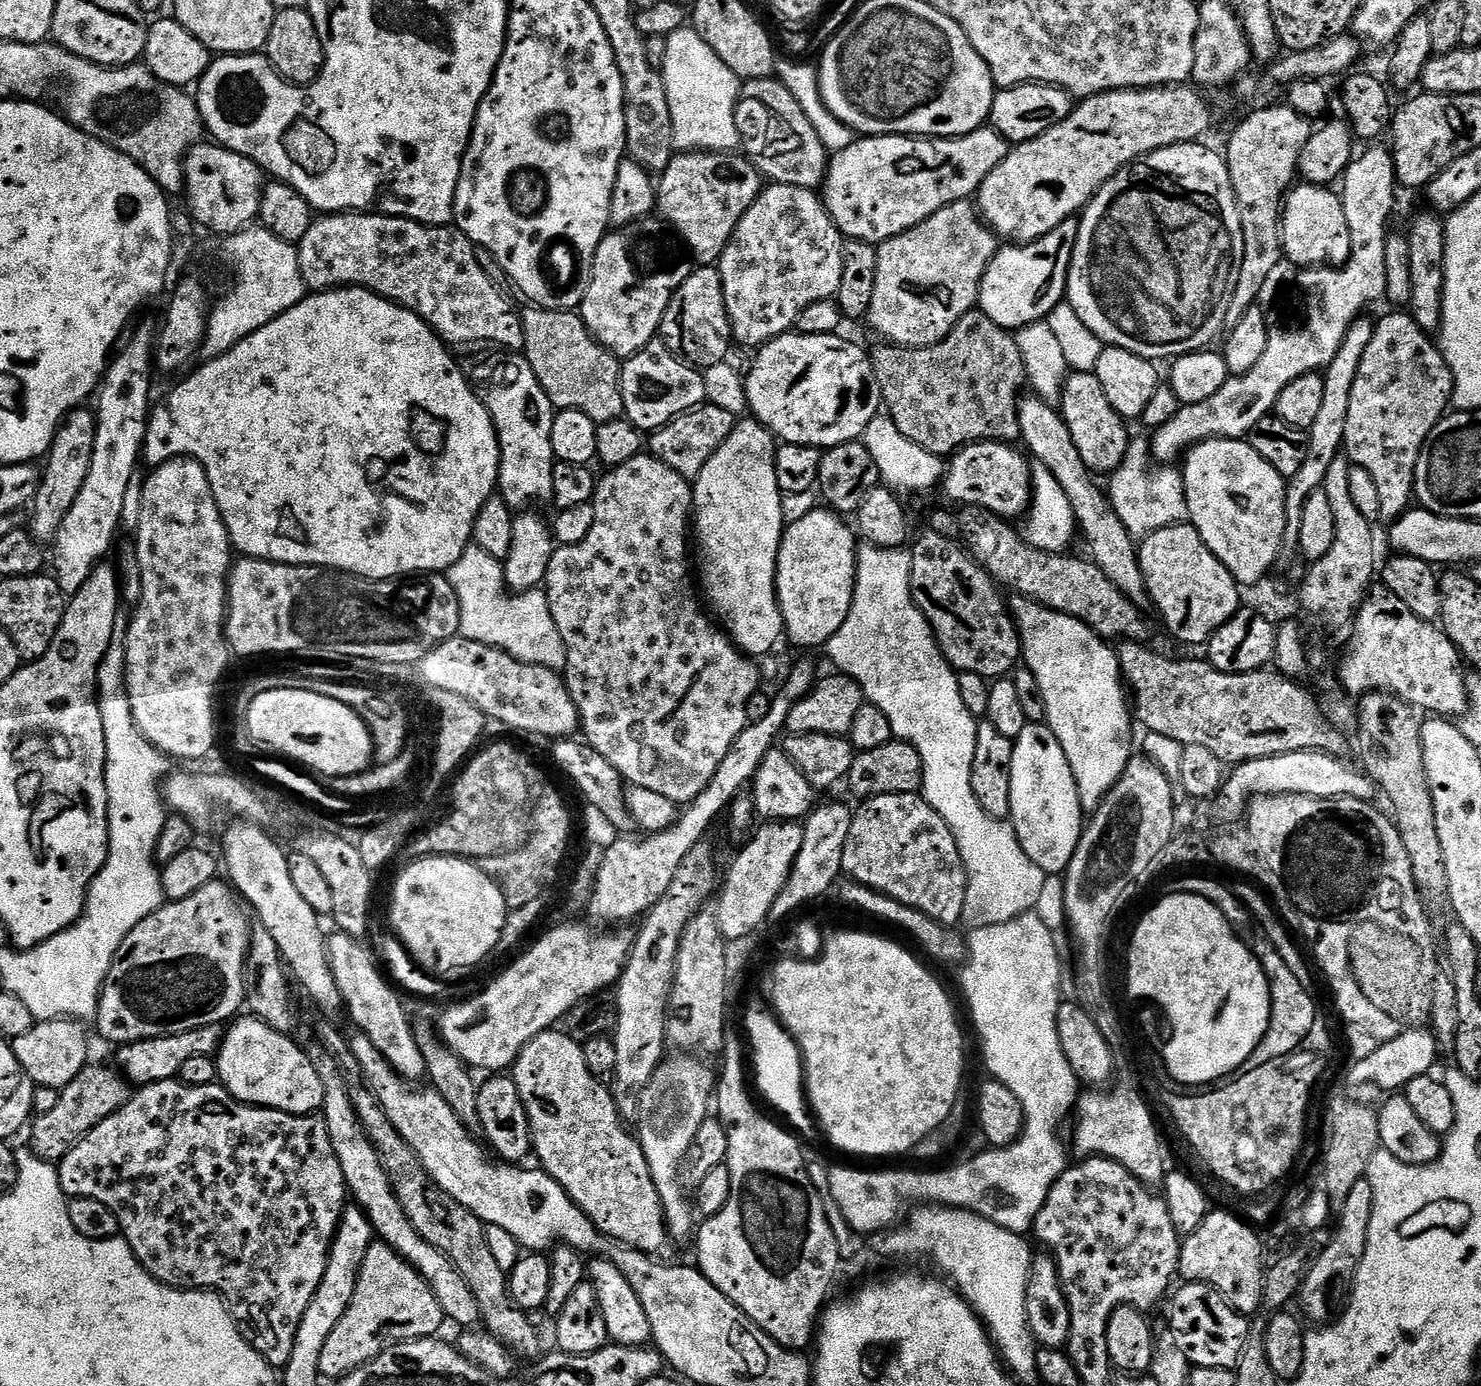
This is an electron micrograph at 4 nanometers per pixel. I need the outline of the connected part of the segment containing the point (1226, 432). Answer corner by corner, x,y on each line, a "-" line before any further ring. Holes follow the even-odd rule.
1312,312
1310,324
1304,332
1268,334
1272,342
1267,342
1265,353
1258,358
1258,363
1252,371
1248,371
1243,377
1229,379
1218,393
1205,402
1183,405
1178,414
1170,422
1166,422
1166,426
1151,433
1151,455
1157,461
1160,459
1161,465
1168,466
1174,464
1174,461
1177,463
1189,448
1202,440
1247,437
1254,426
1275,409
1278,394
1290,382
1308,372
1325,369
1332,362
1341,342
1336,340
1336,344
1332,344
1328,336
1332,336
1332,332
1324,332
1324,328
1320,328
1320,324
1312,320
-
1308,332
1312,332
1312,340
1304,340

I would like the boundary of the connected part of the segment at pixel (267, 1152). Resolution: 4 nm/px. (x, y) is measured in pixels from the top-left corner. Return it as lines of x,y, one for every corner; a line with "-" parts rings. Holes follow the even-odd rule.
179,1079
163,1080
157,1084
145,1084
137,1092
140,1093
133,1100
132,1097
125,1099
123,1106
116,1113
102,1121
94,1130
87,1132
65,1154
64,1159
59,1161
60,1185
65,1196
82,1200
97,1200
106,1205
118,1218
123,1239
127,1240
134,1250
136,1259
160,1283
185,1290
211,1290
223,1296
237,1321
245,1329
252,1328
251,1335
257,1336
257,1340
254,1340
255,1347
262,1353
264,1361
273,1368
282,1370
290,1362
290,1354
294,1350
294,1342
302,1318
324,1278
326,1253
330,1248
328,1224
332,1226
340,1224
342,1209
346,1204
344,1196
346,1200
349,1195
348,1186
344,1183
342,1166
330,1142
330,1134
324,1136
326,1126
323,1119
310,1115
295,1116
292,1120
284,1120
284,1112
281,1116
264,1116
264,1108
261,1107
257,1112
244,1112
244,1106
236,1108
236,1100
228,1089
219,1083
191,1088
-
224,1116
252,1116
252,1120
260,1120
260,1116
264,1116
264,1120
272,1120
272,1124
276,1124
280,1132
276,1132
276,1136
264,1136
264,1140
256,1140
256,1136
244,1136
244,1132
240,1132
240,1136
232,1136
232,1124
224,1124
-
304,1124
308,1124
308,1132
296,1132
296,1128
304,1128
-
300,1136
304,1136
304,1152
300,1152
300,1144
296,1144
-
256,1164
260,1164
260,1168
268,1168
268,1172
252,1172

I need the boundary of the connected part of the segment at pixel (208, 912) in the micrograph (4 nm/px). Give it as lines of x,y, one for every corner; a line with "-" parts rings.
217,878
212,880
202,890
190,894
190,898
182,898
165,903
156,912
151,912
124,940
118,956
119,959
113,963
112,968
108,971
108,977
104,980
104,987
100,989
100,1003
97,1006
97,1014
94,1019
94,1025
110,1043
115,1046
125,1044
137,1044
139,1040
149,1040
159,1036
177,1036
190,1030
198,1030
202,1026
214,1026
215,1024
223,1025
224,1020
231,1021
239,1008
243,1009
246,1004
246,961
248,959
248,942
250,939
250,916
244,913
245,905
238,895
236,888
231,883
222,882
223,879

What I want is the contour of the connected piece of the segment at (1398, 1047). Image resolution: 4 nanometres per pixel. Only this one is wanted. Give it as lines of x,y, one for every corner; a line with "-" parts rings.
1427,1027
1409,1028
1398,1038
1383,1041
1379,1048
1369,1057
1357,1059
1348,1072
1347,1095
1355,1101
1368,1102
1375,1094
1376,1088
1381,1088
1384,1094
1392,1094
1397,1090
1407,1089
1408,1083
1419,1076
1426,1076
1432,1063
1438,1060
1436,1039

